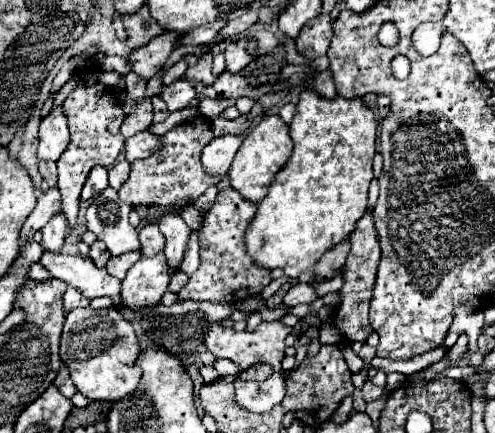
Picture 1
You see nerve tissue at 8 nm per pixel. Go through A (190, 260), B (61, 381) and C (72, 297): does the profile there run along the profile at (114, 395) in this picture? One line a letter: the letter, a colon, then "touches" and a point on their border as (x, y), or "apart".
A: apart
B: touches (69, 376)
C: touches (78, 308)

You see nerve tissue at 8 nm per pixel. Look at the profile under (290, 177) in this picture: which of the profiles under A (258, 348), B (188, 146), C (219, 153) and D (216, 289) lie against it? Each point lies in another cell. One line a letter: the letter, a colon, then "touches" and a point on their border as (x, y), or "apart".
A: apart
B: apart
C: apart
D: touches (245, 248)

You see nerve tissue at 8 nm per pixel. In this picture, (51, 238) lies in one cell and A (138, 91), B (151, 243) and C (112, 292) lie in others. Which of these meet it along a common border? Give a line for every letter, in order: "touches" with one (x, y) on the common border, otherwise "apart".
A: apart
B: apart
C: touches (51, 252)

